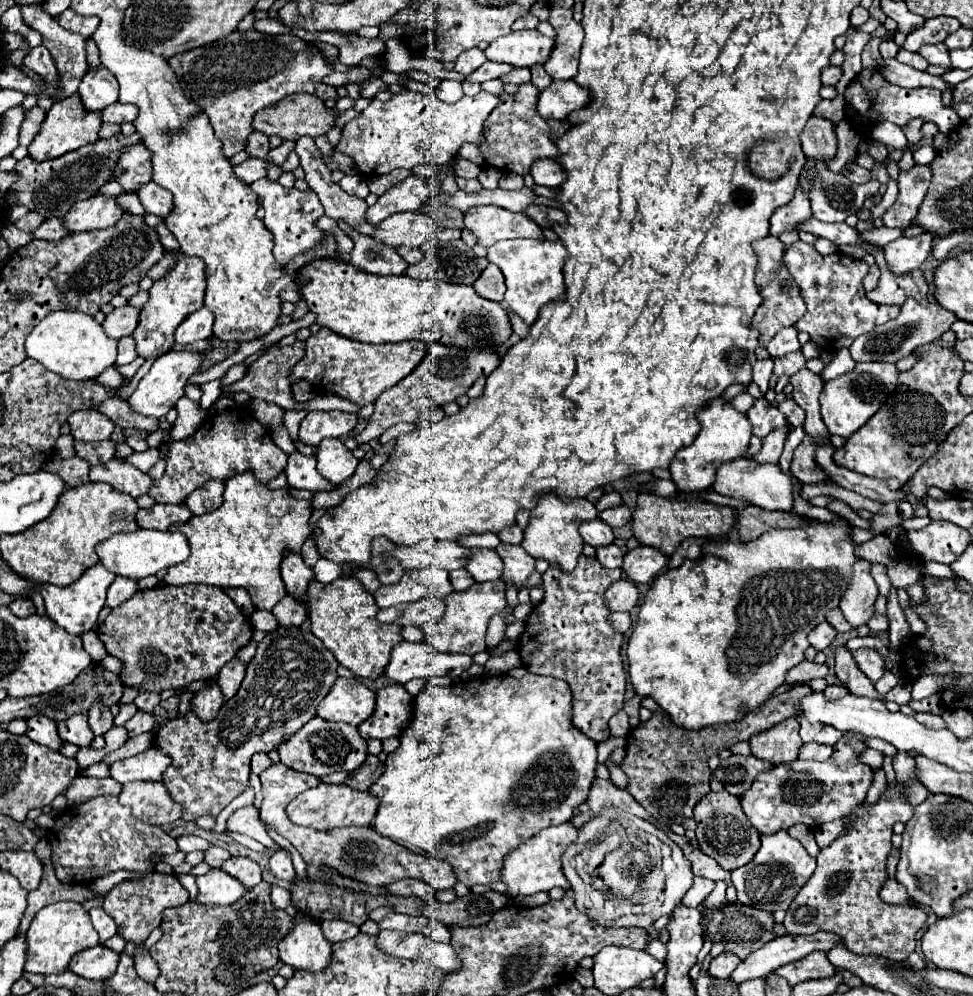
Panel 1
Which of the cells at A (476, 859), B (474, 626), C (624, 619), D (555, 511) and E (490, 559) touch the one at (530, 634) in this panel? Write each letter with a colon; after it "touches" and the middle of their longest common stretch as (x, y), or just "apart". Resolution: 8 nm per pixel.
A: touches (572, 702)
B: apart
C: touches (613, 626)
D: touches (564, 568)
E: apart

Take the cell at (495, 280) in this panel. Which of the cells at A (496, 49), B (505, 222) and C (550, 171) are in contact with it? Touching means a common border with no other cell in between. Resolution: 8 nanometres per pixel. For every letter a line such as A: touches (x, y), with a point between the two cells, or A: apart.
A: apart
B: apart
C: apart

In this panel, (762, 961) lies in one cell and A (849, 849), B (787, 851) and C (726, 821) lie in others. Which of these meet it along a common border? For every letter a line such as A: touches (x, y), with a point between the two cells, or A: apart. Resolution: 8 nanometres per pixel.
A: touches (818, 931)
B: apart
C: apart

